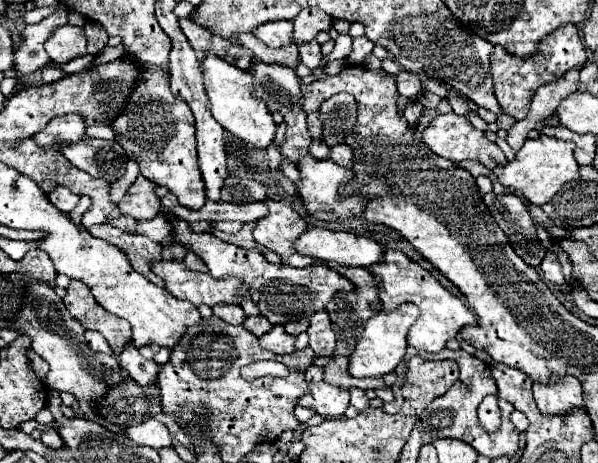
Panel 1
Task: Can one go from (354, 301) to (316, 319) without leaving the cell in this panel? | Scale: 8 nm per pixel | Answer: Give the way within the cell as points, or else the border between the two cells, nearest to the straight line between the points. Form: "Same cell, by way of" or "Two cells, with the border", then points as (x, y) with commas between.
Two cells, with the border (325, 309), (329, 313), (332, 329), (334, 329), (334, 333), (336, 334), (337, 339), (336, 348), (333, 352), (332, 357)

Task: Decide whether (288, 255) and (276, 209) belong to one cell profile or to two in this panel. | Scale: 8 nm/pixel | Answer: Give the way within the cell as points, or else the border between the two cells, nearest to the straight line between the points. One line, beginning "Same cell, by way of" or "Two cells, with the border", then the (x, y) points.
Same cell, by way of (283, 246), (283, 211)

